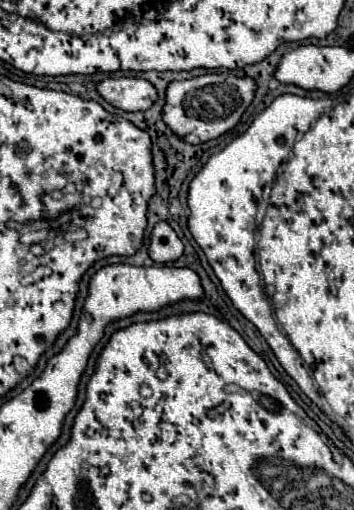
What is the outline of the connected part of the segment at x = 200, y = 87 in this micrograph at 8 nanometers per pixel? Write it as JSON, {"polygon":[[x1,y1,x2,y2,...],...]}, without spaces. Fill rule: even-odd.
{"polygon":[[217,72,191,80,171,82,163,106,163,120,179,138,185,138,185,142,203,144,207,140,219,138,241,120,243,112,253,102,255,90,257,90,257,82,253,78,249,76,237,78,231,72,227,74]]}

